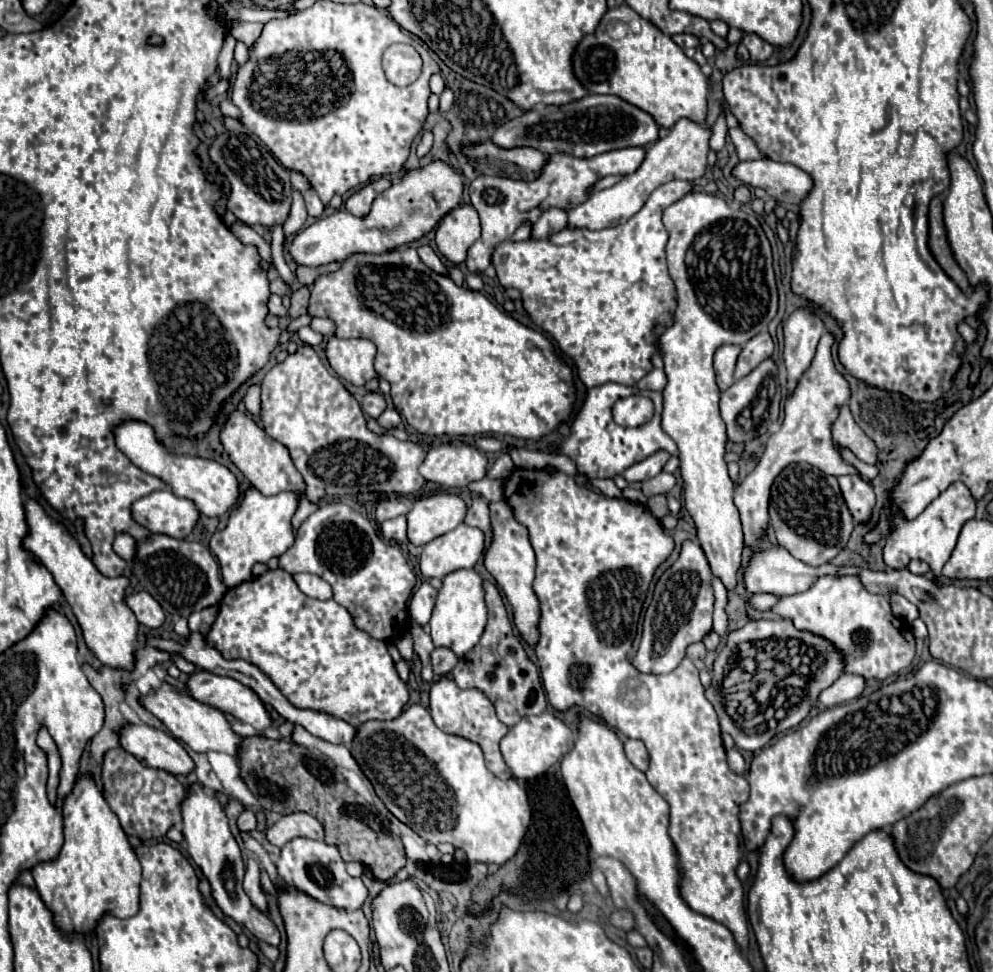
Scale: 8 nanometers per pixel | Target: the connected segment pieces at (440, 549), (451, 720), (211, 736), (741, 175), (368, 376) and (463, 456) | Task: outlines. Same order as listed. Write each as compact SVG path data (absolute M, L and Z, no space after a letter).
M459 523L453 531L435 537L423 547L419 567L425 577L443 579L457 569L471 569L485 551L485 533Z
M441 677L439 681L435 681L431 685L429 709L431 709L431 717L433 717L435 725L441 731L461 735L461 737L477 743L483 749L489 771L495 773L499 779L511 779L511 771L499 751L499 741L503 739L503 735L507 735L509 727L497 719L493 703L479 689L459 689L451 677Z
M163 681L157 689L153 689L153 693L149 695L141 695L139 697L139 703L149 711L153 713L171 733L175 739L183 741L185 745L189 745L193 751L199 751L199 753L205 753L209 749L213 751L225 751L229 755L237 755L239 751L239 745L241 745L241 735L237 735L231 725L227 723L225 715L207 705L207 703L201 703L197 699L193 699L189 693L185 691L179 691L175 689L173 685L169 685L167 681Z
M767 157L759 161L741 161L735 167L735 177L745 185L765 189L771 197L787 205L799 205L813 187L811 175L803 169Z
M329 337L325 353L327 353L329 365L333 367L333 371L347 383L361 387L367 381L377 377L373 369L375 345L369 339Z
M437 445L427 451L419 473L445 489L467 487L487 473L487 457L471 445Z

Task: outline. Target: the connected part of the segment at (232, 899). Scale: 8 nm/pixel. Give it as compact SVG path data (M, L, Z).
M193 783L187 787L187 795L181 803L181 815L183 815L183 837L187 843L187 853L209 879L213 887L213 897L217 905L223 909L223 913L233 917L239 925L245 925L247 929L275 929L275 941L281 941L281 935L275 923L267 919L261 911L257 911L243 891L245 863L241 857L241 849L229 829L227 815L221 803L217 801L217 797L207 795L201 783Z

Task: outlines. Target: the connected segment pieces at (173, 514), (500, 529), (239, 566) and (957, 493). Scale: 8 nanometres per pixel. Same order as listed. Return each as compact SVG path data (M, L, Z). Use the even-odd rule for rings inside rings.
M153 491L151 495L131 505L133 519L149 533L165 533L175 539L185 539L199 521L199 511L193 501L173 495L173 491Z
M505 501L489 503L491 509L491 525L493 525L493 543L489 547L489 557L485 559L487 571L495 577L497 585L505 593L509 605L513 607L513 625L519 631L519 635L535 647L539 641L539 599L531 587L535 579L535 551L529 543L527 527L523 527L515 515L511 515L511 507L507 507Z
M249 487L239 505L231 509L229 523L223 531L213 533L211 537L211 553L217 557L223 573L223 583L227 587L237 587L243 581L251 579L251 567L255 563L267 563L271 557L283 555L291 543L295 543L295 535L291 529L291 517L297 511L299 495L295 491L281 491L277 495L265 497L255 487Z
M953 483L931 505L927 505L927 509L913 521L907 521L899 513L893 515L893 533L889 535L889 539L885 543L883 559L893 569L905 569L911 559L927 561L931 567L931 573L933 573L933 581L941 585L941 581L939 581L941 569L955 549L961 527L973 517L975 517L975 499L971 497L971 491L963 483Z

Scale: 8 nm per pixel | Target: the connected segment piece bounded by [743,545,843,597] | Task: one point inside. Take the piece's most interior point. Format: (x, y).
(773, 570)

